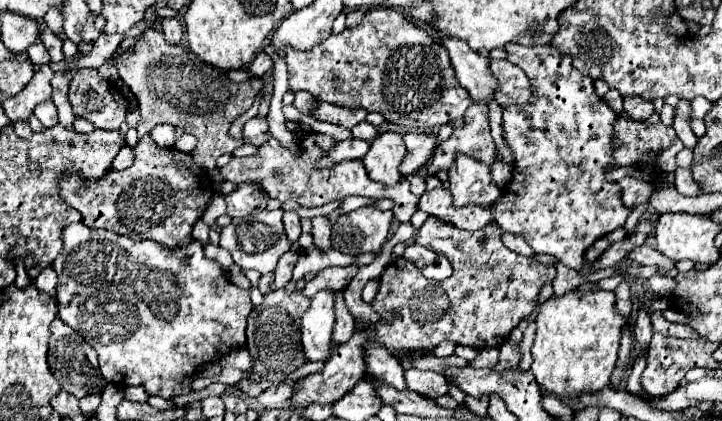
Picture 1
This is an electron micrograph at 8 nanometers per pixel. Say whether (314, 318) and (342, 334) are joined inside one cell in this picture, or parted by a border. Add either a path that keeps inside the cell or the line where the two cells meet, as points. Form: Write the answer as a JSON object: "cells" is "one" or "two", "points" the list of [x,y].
{"cells":"two","points":[[333,341],[333,331],[334,326],[336,325],[335,303],[337,303],[338,298],[341,295]]}

